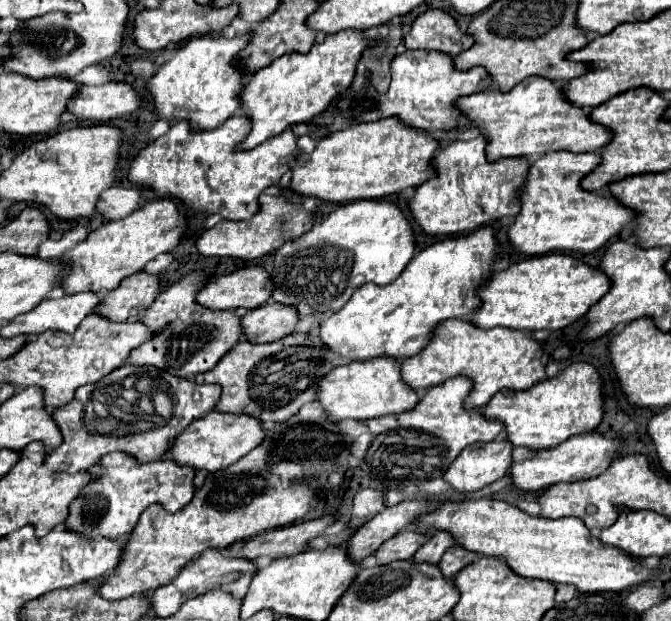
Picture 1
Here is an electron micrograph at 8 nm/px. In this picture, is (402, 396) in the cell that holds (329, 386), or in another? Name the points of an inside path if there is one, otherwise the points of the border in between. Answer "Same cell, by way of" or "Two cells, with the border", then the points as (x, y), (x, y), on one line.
Same cell, by way of (374, 400), (388, 410)

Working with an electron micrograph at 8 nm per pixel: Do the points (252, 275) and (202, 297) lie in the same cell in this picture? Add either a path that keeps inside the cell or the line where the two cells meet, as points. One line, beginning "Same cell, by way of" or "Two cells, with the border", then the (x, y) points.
Same cell, by way of (211, 294)

